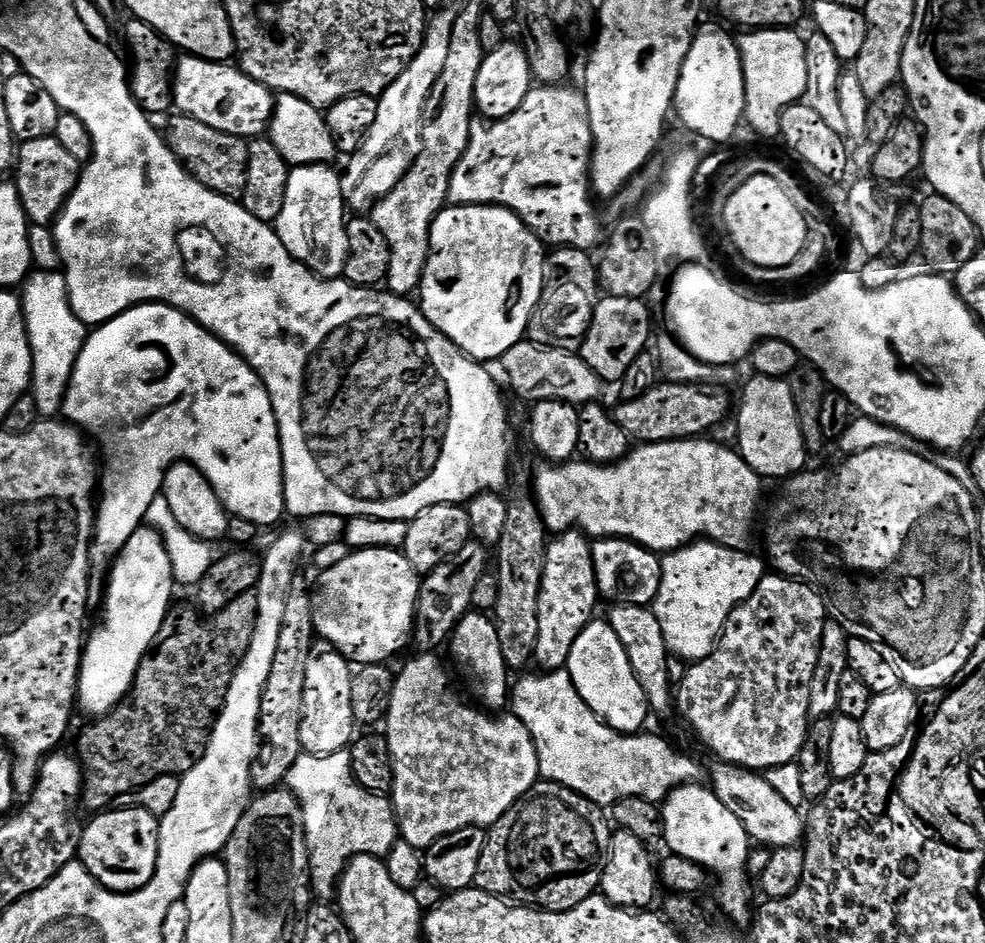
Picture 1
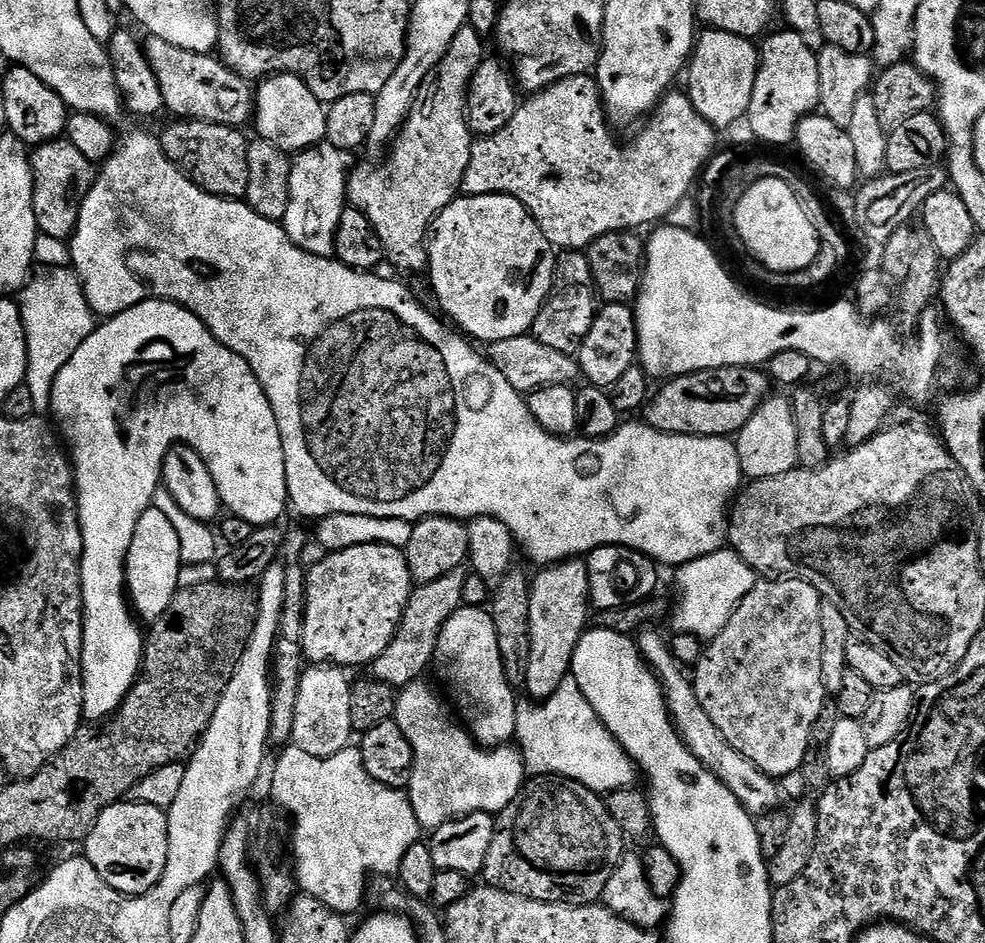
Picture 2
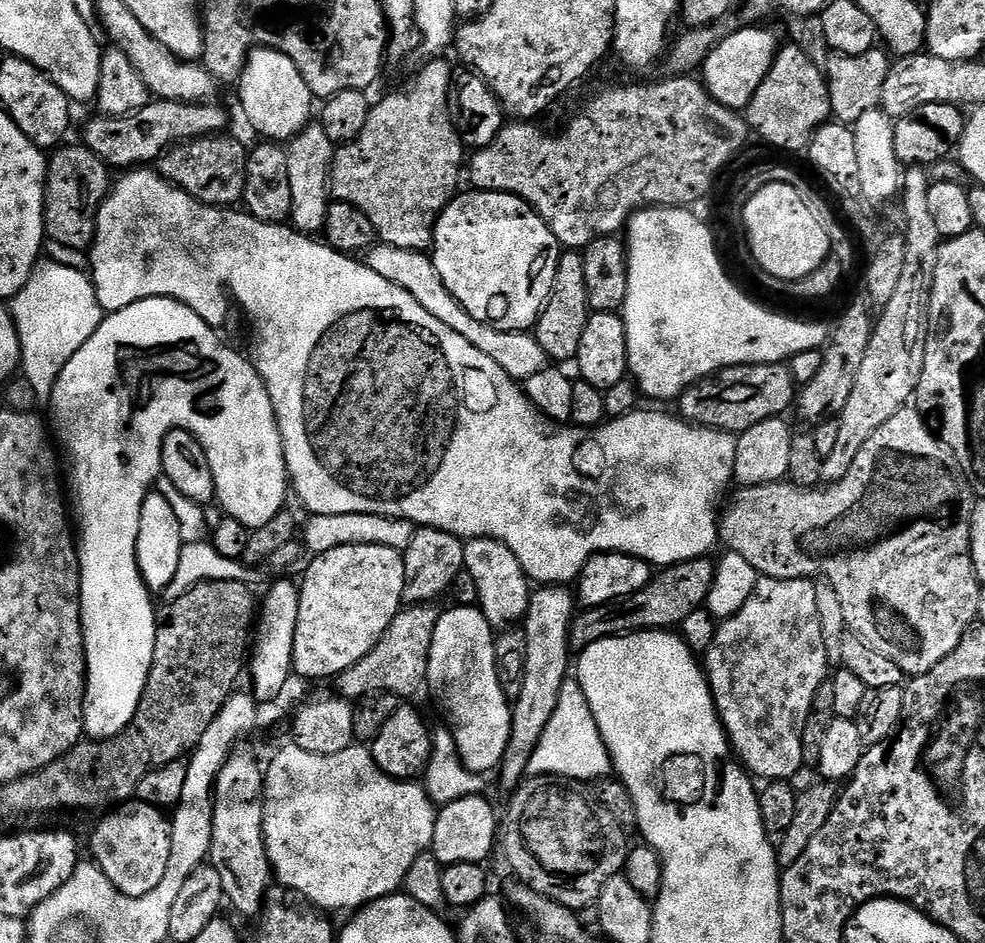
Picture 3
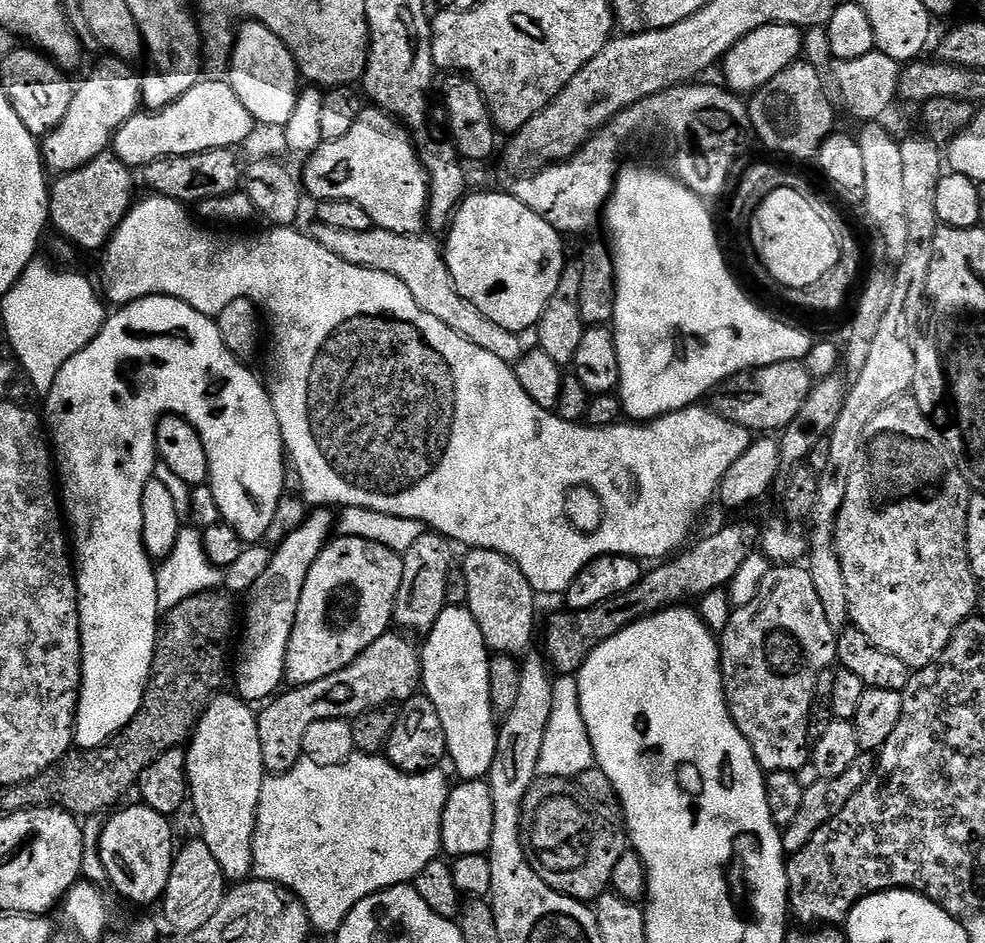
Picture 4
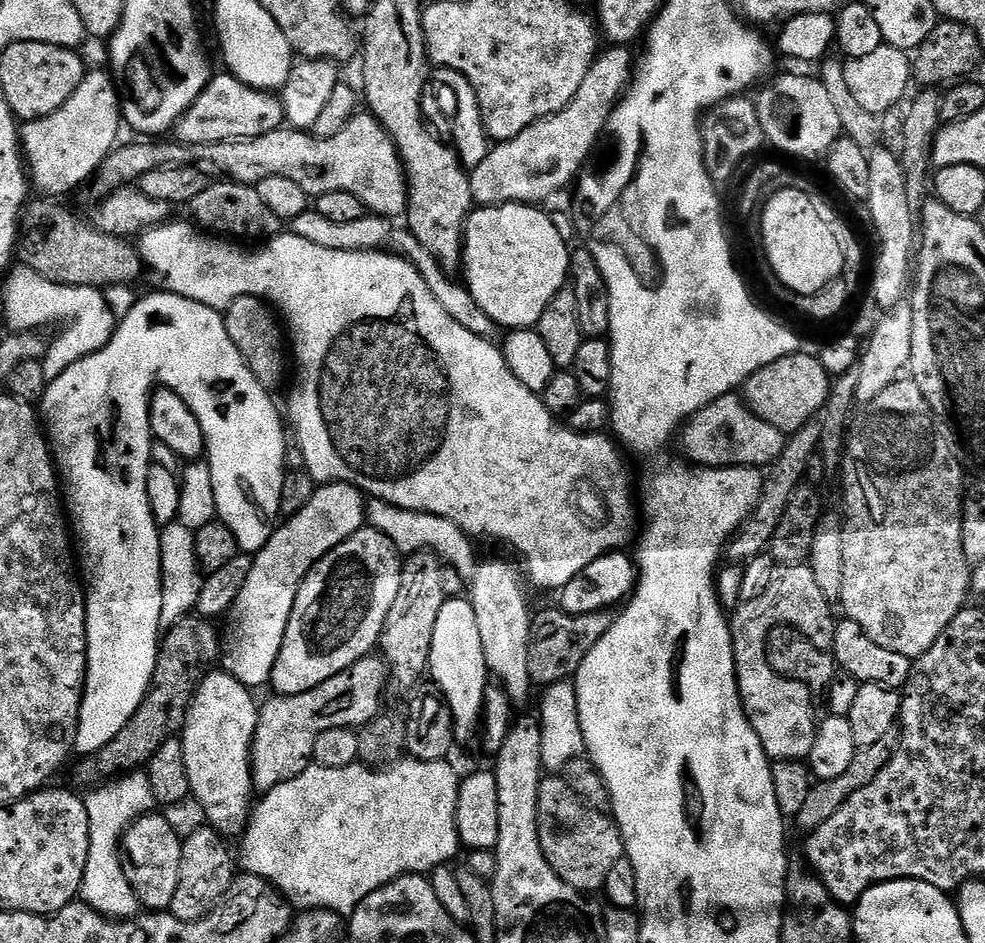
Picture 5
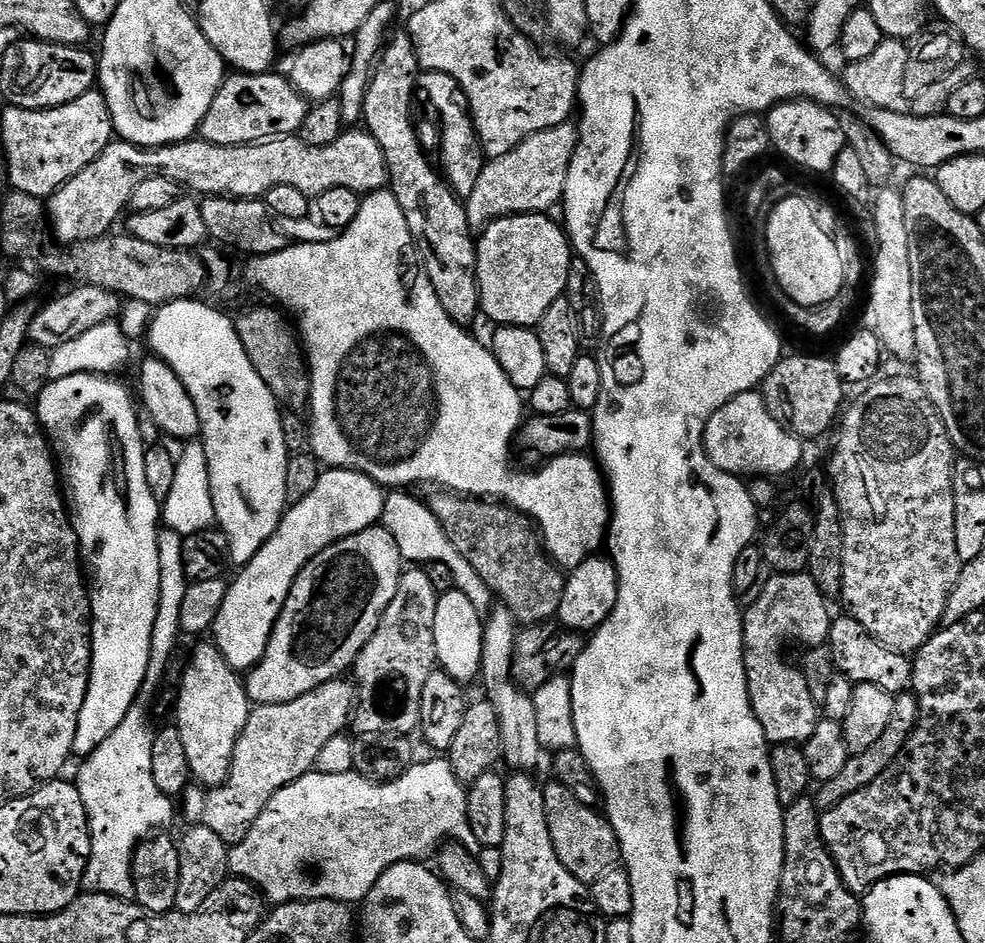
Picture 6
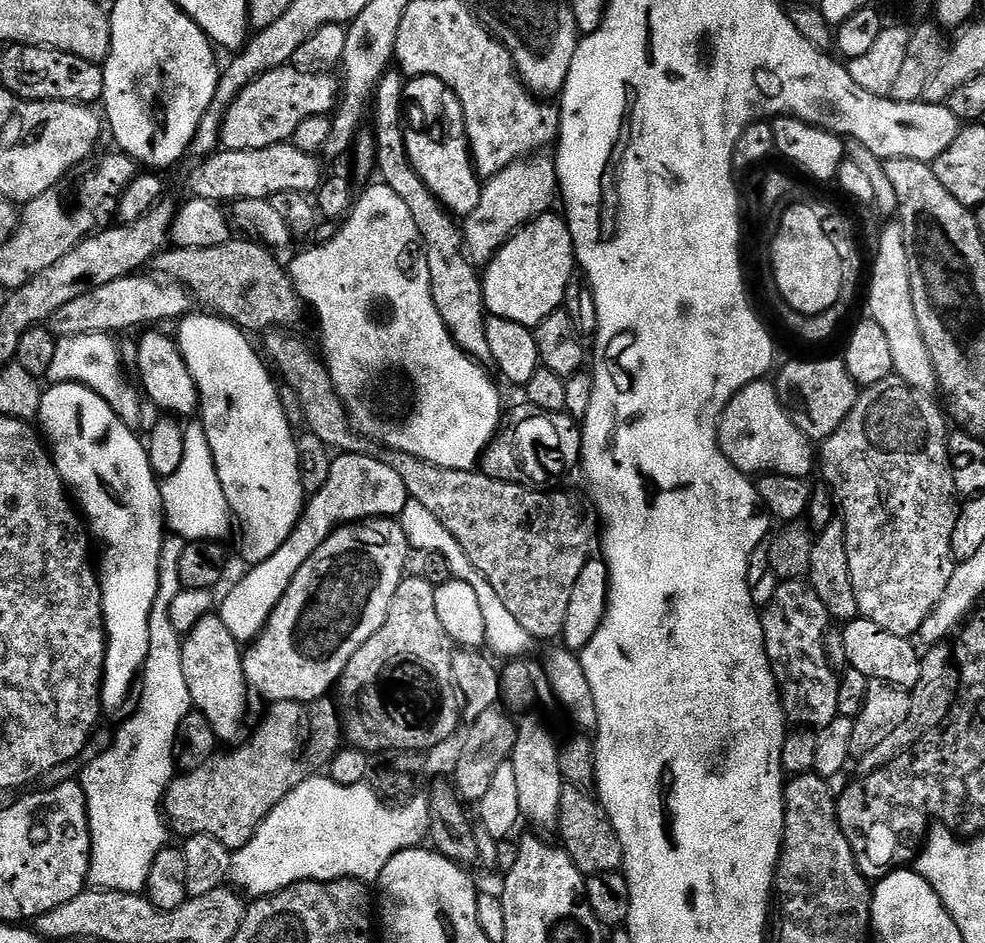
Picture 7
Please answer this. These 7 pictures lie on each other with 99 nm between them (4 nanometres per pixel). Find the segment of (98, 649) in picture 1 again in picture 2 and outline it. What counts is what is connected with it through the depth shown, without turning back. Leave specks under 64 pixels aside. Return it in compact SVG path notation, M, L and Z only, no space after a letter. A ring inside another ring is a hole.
M153 506L145 507L142 518L136 520L134 538L130 538L128 543L128 557L122 562L122 576L126 581L126 596L135 615L141 621L151 622L158 619L170 606L170 602L176 597L177 591L181 587L179 582L181 567L179 538L173 524L160 510Z

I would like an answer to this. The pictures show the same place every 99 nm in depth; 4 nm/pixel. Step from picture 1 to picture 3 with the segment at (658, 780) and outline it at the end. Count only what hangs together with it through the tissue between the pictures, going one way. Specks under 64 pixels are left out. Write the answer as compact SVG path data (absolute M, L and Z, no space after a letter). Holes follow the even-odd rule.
M579 679L564 680L562 690L558 690L558 706L554 706L554 714L550 722L546 722L546 730L542 730L540 741L530 758L528 776L563 776L573 782L591 782L605 779L612 771L606 742L594 722L590 702L586 702Z

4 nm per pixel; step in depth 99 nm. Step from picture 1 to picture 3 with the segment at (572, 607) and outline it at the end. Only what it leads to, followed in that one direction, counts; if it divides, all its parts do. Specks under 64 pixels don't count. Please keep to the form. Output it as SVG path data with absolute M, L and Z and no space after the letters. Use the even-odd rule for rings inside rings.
M540 586L528 597L528 609L522 621L522 631L526 642L526 670L522 678L522 694L518 694L518 698L512 704L510 742L506 746L504 757L498 769L500 784L502 787L508 788L507 790L519 788L520 783L528 776L530 758L540 741L542 730L546 730L546 722L550 722L550 717L554 714L554 706L558 706L558 690L562 690L562 682L569 679L568 656L570 657L570 649L568 647L568 634L574 615L572 600L574 604L573 593L564 586Z

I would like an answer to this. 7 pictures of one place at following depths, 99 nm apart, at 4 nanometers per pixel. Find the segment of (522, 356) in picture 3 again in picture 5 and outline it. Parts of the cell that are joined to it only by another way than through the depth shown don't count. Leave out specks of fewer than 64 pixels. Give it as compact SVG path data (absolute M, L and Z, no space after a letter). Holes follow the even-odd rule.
M309 210L298 214L298 218L294 218L290 222L291 235L298 238L306 238L306 242L314 242L314 246L322 246L326 250L334 250L335 252L379 252L381 250L391 250L395 255L403 257L416 268L423 283L430 290L430 294L434 294L436 301L442 305L446 314L461 324L470 334L491 337L494 331L492 319L478 306L478 302L474 302L474 298L468 292L467 287L461 283L455 284L453 277L441 268L439 262L434 258L430 258L422 247L422 242L418 242L418 238L414 238L414 234L408 231L407 227L398 225L391 219L375 214L366 214L362 218L358 218L358 222L329 222L328 219L322 218L322 214L318 214L314 210Z

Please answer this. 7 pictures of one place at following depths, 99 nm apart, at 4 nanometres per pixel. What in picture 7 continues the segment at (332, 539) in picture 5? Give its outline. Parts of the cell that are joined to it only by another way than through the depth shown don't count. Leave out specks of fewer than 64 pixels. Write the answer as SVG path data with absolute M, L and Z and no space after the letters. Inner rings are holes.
M348 452L337 455L330 466L330 478L326 478L326 486L322 486L322 490L311 493L310 499L305 503L304 511L299 513L296 524L289 531L286 542L280 544L278 550L270 554L270 558L253 563L249 567L252 569L225 594L224 601L221 604L219 601L218 614L222 622L226 622L226 630L230 630L230 634L234 634L234 638L241 642L255 641L260 631L268 624L274 606L278 604L282 594L288 589L294 574L302 566L302 562L306 562L306 558L322 544L331 532L343 525L354 524L361 520L399 517L409 499L402 478L398 478L391 464L376 460L374 456L366 457L362 454Z

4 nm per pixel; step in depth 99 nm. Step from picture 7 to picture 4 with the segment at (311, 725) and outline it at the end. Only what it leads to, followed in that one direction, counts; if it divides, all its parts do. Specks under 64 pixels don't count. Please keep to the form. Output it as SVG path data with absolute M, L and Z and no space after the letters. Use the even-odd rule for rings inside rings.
M389 630L385 632L382 638L375 640L358 659L350 662L350 666L338 670L338 674L330 674L330 678L322 678L318 682L289 687L287 689L289 692L287 690L281 691L275 699L265 703L263 705L264 713L261 711L258 716L265 769L272 774L289 772L304 756L302 738L306 738L306 730L310 730L310 726L316 720L346 720L351 722L371 708L383 708L396 702L392 700L403 702L417 695L422 688L421 649L418 644L412 640L407 640L404 636L407 635L396 630Z

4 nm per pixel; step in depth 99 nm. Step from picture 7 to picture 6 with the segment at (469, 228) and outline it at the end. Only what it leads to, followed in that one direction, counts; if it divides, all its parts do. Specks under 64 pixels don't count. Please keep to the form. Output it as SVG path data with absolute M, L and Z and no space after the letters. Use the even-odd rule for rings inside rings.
M575 123L559 124L553 128L542 130L530 138L526 138L510 154L493 156L485 163L473 193L466 198L468 221L473 230L483 230L495 220L503 216L527 216L529 214L544 214L561 203L564 199L564 187L570 170L570 162L574 158L576 144L580 140L580 133Z

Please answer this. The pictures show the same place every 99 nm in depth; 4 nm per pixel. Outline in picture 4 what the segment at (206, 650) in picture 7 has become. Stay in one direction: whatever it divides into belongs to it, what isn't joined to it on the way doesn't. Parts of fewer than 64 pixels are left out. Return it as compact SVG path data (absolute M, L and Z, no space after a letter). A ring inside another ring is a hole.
M217 694L208 703L208 709L196 723L196 730L187 745L188 786L191 807L196 807L196 816L200 819L199 835L206 842L206 846L210 846L210 854L214 854L218 866L222 866L225 877L232 882L243 882L253 875L256 811L260 809L260 795L266 779L266 769L262 758L260 722L257 713L252 713L253 705L247 700L241 700L239 695L224 695Z

